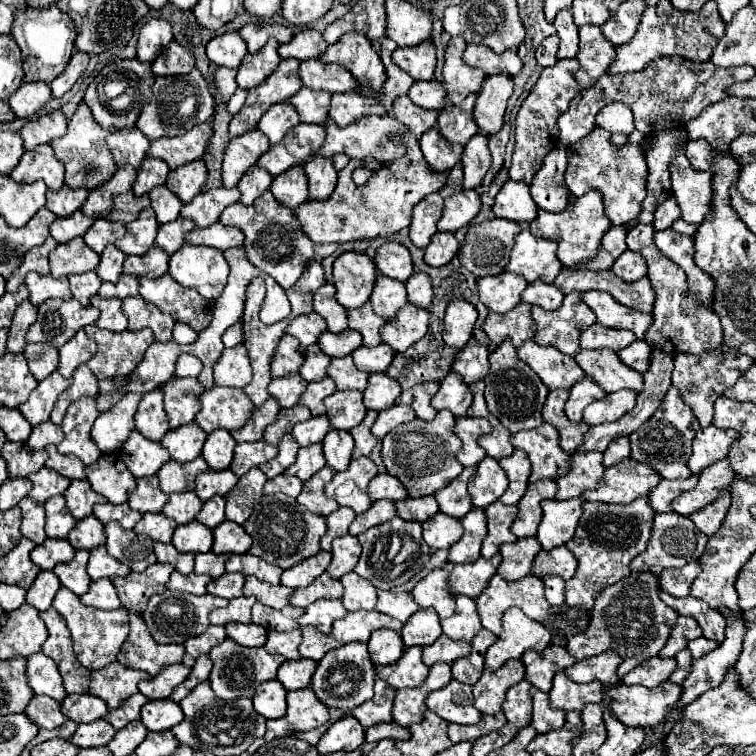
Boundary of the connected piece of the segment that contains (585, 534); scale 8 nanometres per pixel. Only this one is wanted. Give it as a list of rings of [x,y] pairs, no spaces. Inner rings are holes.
[[[648,496],[636,498],[636,502],[624,506],[584,502],[582,508],[584,514],[578,522],[576,534],[570,542],[566,542],[566,548],[572,550],[578,560],[576,574],[566,582],[566,606],[582,606],[592,610],[594,596],[606,586],[628,576],[632,558],[646,550],[656,512],[648,506]]]

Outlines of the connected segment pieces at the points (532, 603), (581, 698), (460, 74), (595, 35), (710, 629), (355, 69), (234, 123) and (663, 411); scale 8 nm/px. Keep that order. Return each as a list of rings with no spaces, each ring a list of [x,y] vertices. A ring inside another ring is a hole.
[[[496,574],[496,576],[490,578],[488,586],[484,588],[484,592],[476,598],[476,610],[478,610],[478,616],[480,616],[482,628],[486,628],[486,630],[490,630],[490,632],[494,632],[494,634],[500,634],[502,614],[504,614],[508,608],[512,608],[512,606],[520,608],[528,618],[532,618],[532,620],[536,620],[536,622],[544,622],[544,620],[550,616],[550,612],[548,612],[550,604],[548,604],[548,600],[544,598],[544,586],[542,586],[542,582],[540,582],[536,576],[526,576],[526,578],[516,580],[516,582],[506,582],[504,578],[500,578],[500,576]]]
[[[558,672],[554,676],[554,686],[548,692],[550,704],[560,710],[582,710],[590,702],[602,702],[602,684],[590,682],[590,684],[578,684],[572,682],[564,672]]]
[[[460,36],[450,38],[444,54],[442,78],[448,92],[448,98],[454,104],[460,104],[468,94],[476,94],[482,88],[484,72],[480,68],[470,68],[464,64],[462,54],[466,50],[466,42]]]
[[[586,24],[580,28],[580,50],[576,58],[580,62],[580,70],[576,72],[576,82],[582,88],[588,88],[602,74],[606,74],[608,66],[616,58],[616,52],[614,46],[602,36],[598,26]]]
[[[660,590],[660,598],[662,598],[664,604],[674,608],[680,616],[694,618],[700,624],[700,628],[704,630],[704,638],[716,640],[716,642],[724,642],[726,618],[718,610],[712,610],[706,602],[700,602],[700,600],[692,598],[692,596],[676,598],[676,596],[670,596],[668,592]]]
[[[360,32],[344,34],[344,38],[326,48],[320,60],[346,66],[350,74],[372,92],[380,92],[386,82],[386,70],[380,60],[380,54]]]
[[[284,58],[278,68],[260,84],[254,86],[242,106],[242,110],[230,120],[230,138],[236,138],[248,130],[254,130],[262,114],[276,102],[292,98],[300,88],[298,76],[300,62],[296,58]]]
[[[670,386],[660,408],[652,414],[652,418],[644,426],[640,426],[640,430],[632,432],[632,456],[648,464],[662,478],[668,478],[668,480],[688,478],[690,476],[688,458],[692,454],[692,440],[698,428],[700,424],[696,422],[692,410],[682,402],[680,392],[674,386]]]

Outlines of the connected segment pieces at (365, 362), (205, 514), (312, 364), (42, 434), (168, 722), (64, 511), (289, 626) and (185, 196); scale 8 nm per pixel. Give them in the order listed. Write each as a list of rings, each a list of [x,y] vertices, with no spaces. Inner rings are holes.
[[[380,344],[376,348],[366,348],[366,346],[360,346],[358,350],[352,352],[352,358],[354,358],[354,364],[358,370],[388,370],[388,366],[392,364],[392,358],[394,358],[394,350],[388,346],[388,344]]]
[[[212,496],[208,502],[204,502],[200,514],[196,514],[196,520],[206,524],[208,528],[216,528],[220,522],[224,522],[224,496]]]
[[[308,346],[308,350],[304,352],[304,364],[300,366],[298,374],[306,380],[306,382],[316,382],[322,380],[326,376],[326,368],[330,364],[330,358],[316,346]]]
[[[48,420],[48,422],[42,422],[42,424],[38,424],[38,426],[32,428],[32,434],[28,438],[28,444],[34,450],[42,450],[42,448],[46,448],[50,444],[56,446],[60,440],[62,440],[62,428],[56,426],[56,424],[52,424]]]
[[[150,700],[142,706],[142,724],[152,730],[152,732],[162,732],[162,730],[170,730],[172,726],[180,724],[184,720],[184,712],[182,708],[168,700]]]
[[[52,496],[46,504],[46,536],[48,538],[66,538],[68,532],[76,526],[76,520],[64,504],[64,496]]]
[[[256,602],[252,606],[252,622],[264,626],[268,632],[270,630],[296,630],[298,626],[298,618],[304,614],[304,608],[296,608],[296,606],[284,606],[280,610],[274,610],[262,602]]]
[[[202,160],[188,162],[176,170],[170,170],[166,186],[172,190],[182,202],[190,202],[196,194],[202,192],[202,186],[206,182],[206,166]]]

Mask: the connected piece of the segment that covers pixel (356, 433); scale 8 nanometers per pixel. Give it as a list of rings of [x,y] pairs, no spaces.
[[[368,410],[368,412],[366,412],[366,418],[362,420],[362,424],[350,430],[350,434],[352,434],[352,438],[354,438],[354,444],[356,444],[356,446],[354,446],[354,458],[368,456],[368,454],[372,452],[372,448],[376,446],[376,438],[374,438],[372,432],[370,432],[376,416],[378,416],[376,410]]]

